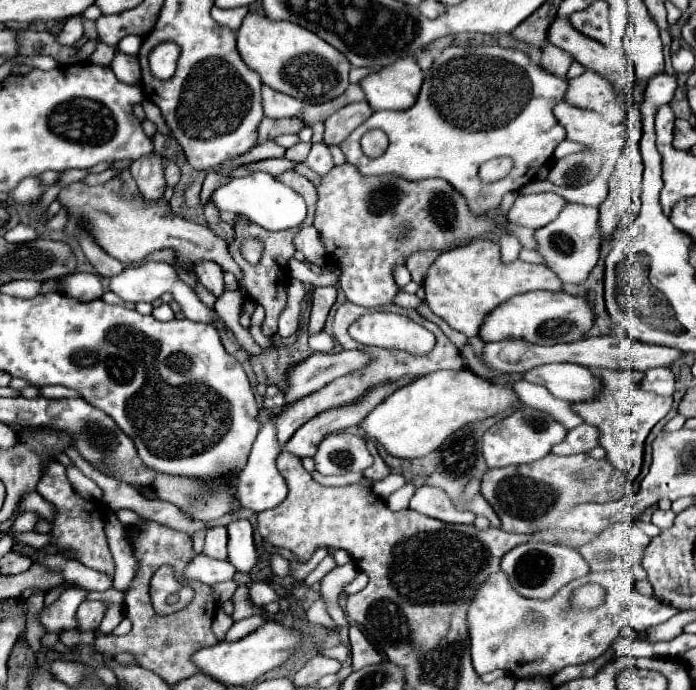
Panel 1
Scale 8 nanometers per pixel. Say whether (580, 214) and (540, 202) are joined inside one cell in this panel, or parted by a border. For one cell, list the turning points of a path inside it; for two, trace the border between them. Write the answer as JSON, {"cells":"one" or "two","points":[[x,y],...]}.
{"cells":"two","points":[[535,230],[554,221],[564,208],[566,202]]}

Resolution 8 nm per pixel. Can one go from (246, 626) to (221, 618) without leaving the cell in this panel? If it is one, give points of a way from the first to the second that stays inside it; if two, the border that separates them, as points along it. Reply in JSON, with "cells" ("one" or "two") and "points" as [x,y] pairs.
{"cells":"two","points":[[225,640],[226,633],[228,632],[228,629],[230,629],[230,627],[233,625],[234,619]]}

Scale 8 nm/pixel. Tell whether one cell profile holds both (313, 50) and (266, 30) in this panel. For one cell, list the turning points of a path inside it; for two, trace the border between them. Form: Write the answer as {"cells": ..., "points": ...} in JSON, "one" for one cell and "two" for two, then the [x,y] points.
{"cells":"one","points":[[302,42]]}

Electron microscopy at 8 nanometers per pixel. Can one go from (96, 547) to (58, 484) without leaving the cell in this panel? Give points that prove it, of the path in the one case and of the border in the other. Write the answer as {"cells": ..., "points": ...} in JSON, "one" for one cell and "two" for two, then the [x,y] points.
{"cells":"one","points":[[87,539],[67,524],[65,491]]}

